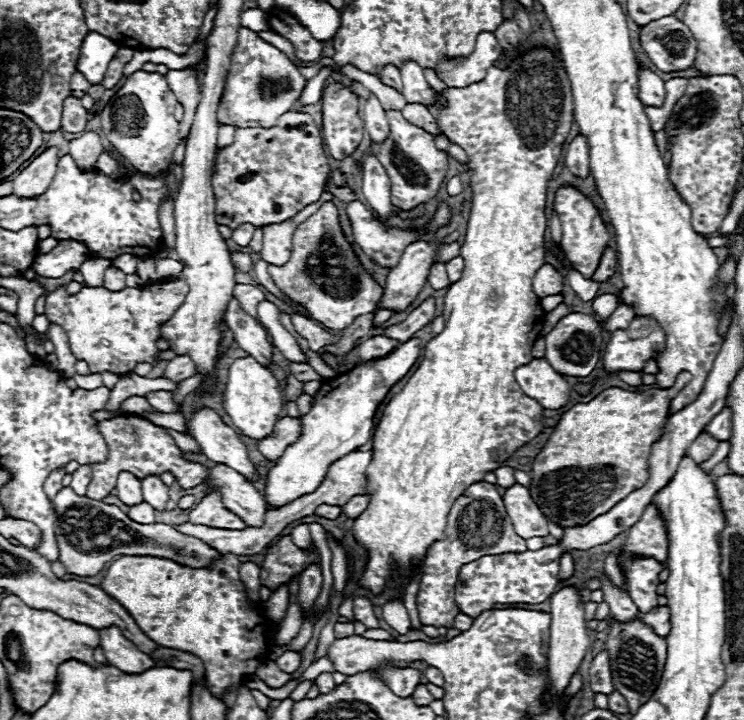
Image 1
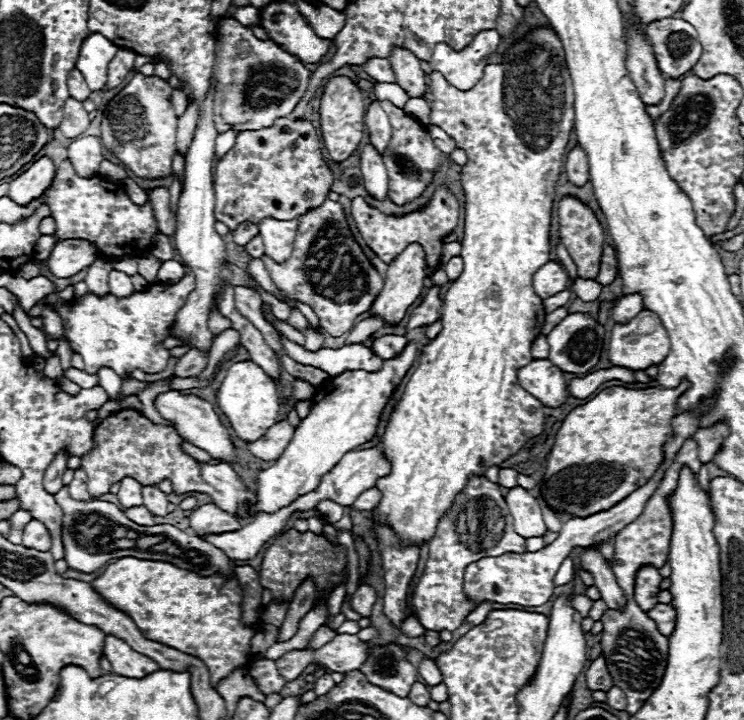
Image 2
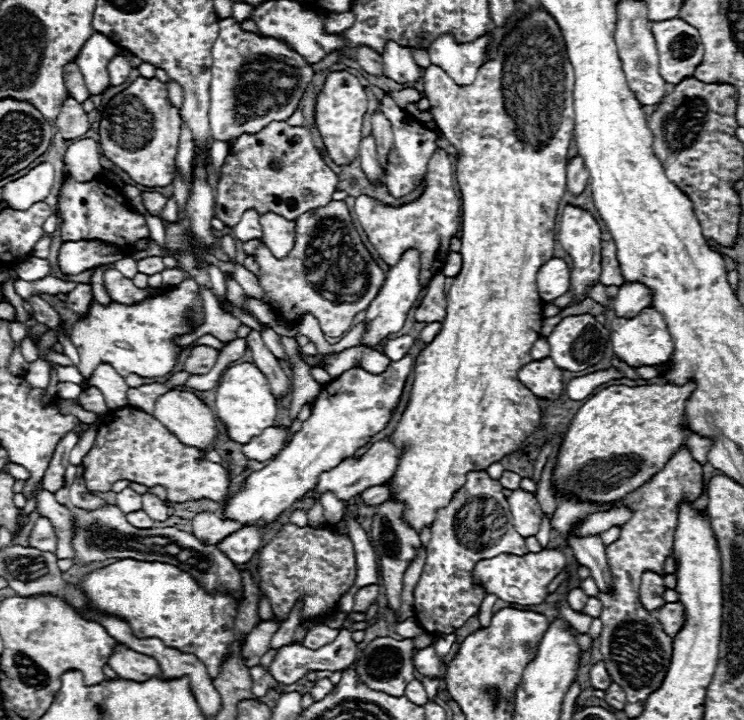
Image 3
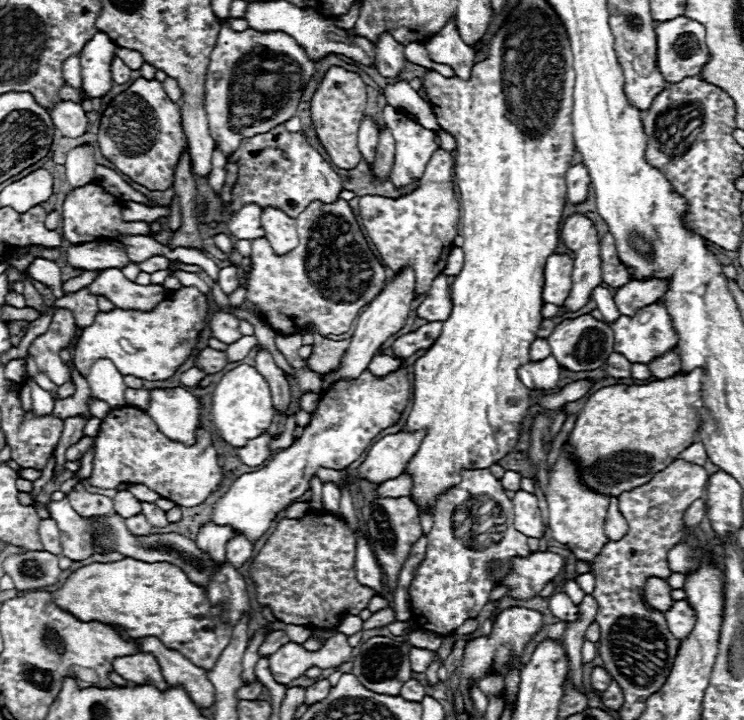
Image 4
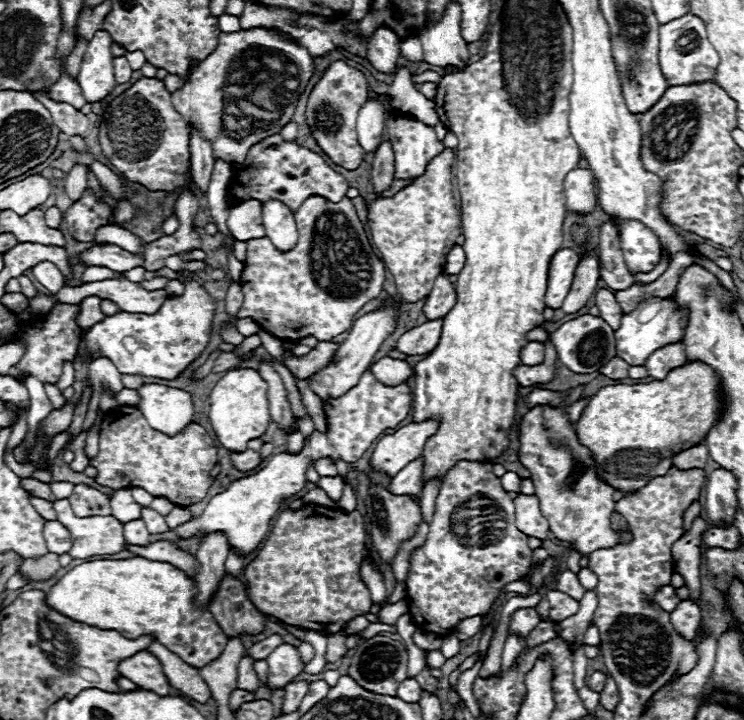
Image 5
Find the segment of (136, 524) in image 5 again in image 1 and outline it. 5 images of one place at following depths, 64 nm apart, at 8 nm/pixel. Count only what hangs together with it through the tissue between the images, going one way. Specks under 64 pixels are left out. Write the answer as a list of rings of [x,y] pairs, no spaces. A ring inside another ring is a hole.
[[[136,504],[136,506],[130,506],[128,510],[128,516],[140,524],[152,524],[154,522],[154,508],[150,504]]]

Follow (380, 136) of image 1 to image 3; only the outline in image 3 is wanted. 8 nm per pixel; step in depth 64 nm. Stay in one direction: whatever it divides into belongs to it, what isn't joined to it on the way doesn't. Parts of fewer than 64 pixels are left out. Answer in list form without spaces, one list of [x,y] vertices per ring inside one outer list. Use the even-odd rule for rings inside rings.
[[[376,110],[370,118],[370,124],[372,124],[372,136],[376,140],[376,148],[378,148],[378,160],[382,164],[382,168],[386,168],[386,160],[388,160],[388,152],[392,148],[392,128],[390,128],[390,122],[388,118]]]

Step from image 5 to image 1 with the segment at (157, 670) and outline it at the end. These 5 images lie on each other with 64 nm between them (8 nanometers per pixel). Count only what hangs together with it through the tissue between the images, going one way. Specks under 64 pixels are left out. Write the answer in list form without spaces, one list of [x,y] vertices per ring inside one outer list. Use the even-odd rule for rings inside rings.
[[[116,626],[110,628],[100,628],[100,648],[104,650],[104,656],[110,664],[114,664],[116,668],[120,668],[122,672],[128,674],[136,674],[136,672],[144,672],[154,664],[154,660],[140,652],[136,648],[136,644],[132,644]]]

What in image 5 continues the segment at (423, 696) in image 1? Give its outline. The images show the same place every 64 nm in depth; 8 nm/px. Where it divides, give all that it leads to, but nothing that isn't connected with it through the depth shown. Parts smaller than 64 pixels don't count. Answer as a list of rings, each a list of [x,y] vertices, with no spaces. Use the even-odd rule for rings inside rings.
[[[408,678],[408,680],[400,682],[400,688],[396,692],[396,696],[400,700],[404,700],[404,702],[418,702],[420,694],[422,694],[422,688],[420,688],[420,684],[414,678]]]

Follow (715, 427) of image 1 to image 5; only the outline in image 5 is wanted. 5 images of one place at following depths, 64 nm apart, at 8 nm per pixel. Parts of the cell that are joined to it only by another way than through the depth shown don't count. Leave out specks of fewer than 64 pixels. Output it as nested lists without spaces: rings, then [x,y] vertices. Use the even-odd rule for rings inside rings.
[[[698,444],[696,448],[688,448],[688,452],[680,452],[680,456],[676,456],[674,464],[680,470],[690,470],[690,468],[704,468],[708,462],[708,450],[704,444]]]

